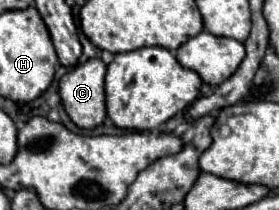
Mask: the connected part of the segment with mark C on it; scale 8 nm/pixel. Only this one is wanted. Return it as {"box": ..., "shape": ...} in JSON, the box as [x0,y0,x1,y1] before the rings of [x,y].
{"box":[59,58,105,128],"shape":[[[89,58],[59,80],[61,104],[79,128],[95,128],[105,120],[105,70],[101,58]]]}

